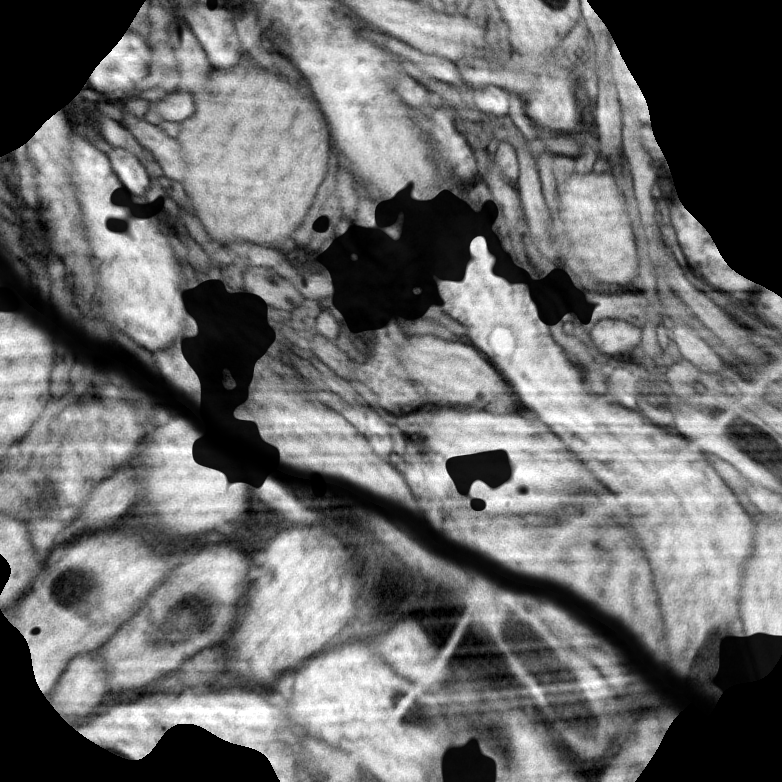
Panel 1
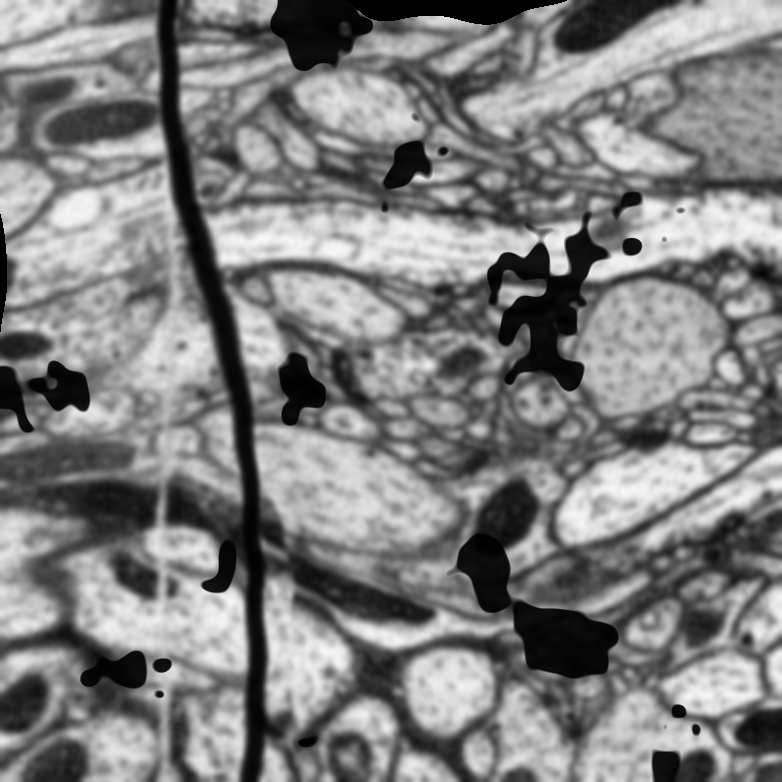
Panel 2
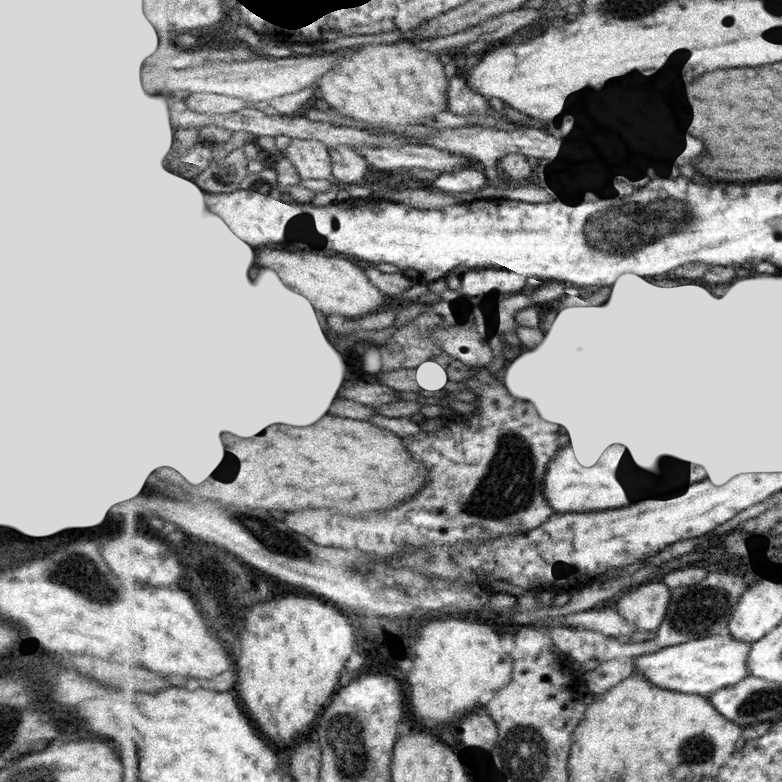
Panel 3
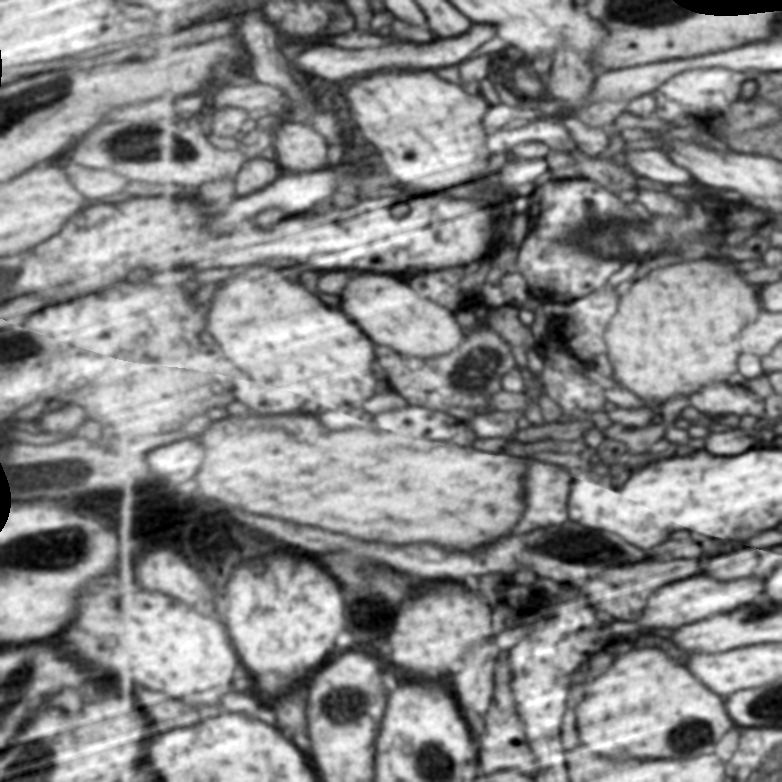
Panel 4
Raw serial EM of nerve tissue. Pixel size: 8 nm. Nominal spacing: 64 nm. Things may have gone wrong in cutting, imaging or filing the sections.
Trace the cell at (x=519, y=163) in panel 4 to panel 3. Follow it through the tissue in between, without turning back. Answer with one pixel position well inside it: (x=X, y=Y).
(x=470, y=179)

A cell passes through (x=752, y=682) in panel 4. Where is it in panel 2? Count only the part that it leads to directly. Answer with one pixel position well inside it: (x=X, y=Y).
(x=711, y=687)

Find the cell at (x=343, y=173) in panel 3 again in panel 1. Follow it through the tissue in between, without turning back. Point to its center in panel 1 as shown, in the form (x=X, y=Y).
(x=632, y=309)

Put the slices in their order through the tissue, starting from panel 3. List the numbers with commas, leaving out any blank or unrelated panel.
3, 2, 1, 4

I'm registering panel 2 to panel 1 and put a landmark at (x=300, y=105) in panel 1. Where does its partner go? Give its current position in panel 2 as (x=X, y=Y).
(x=658, y=281)

